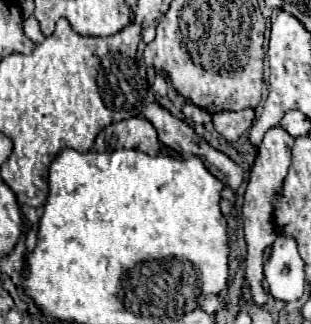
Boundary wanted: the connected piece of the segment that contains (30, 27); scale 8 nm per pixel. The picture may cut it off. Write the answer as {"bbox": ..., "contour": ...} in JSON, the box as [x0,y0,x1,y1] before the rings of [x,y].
{"bbox":[23,17,45,43],"contour":[[[29,17],[29,19],[25,21],[23,31],[25,31],[25,37],[29,37],[33,43],[41,43],[41,41],[45,39],[45,37],[41,35],[41,31],[39,31],[39,23],[37,23],[33,17]]]}

